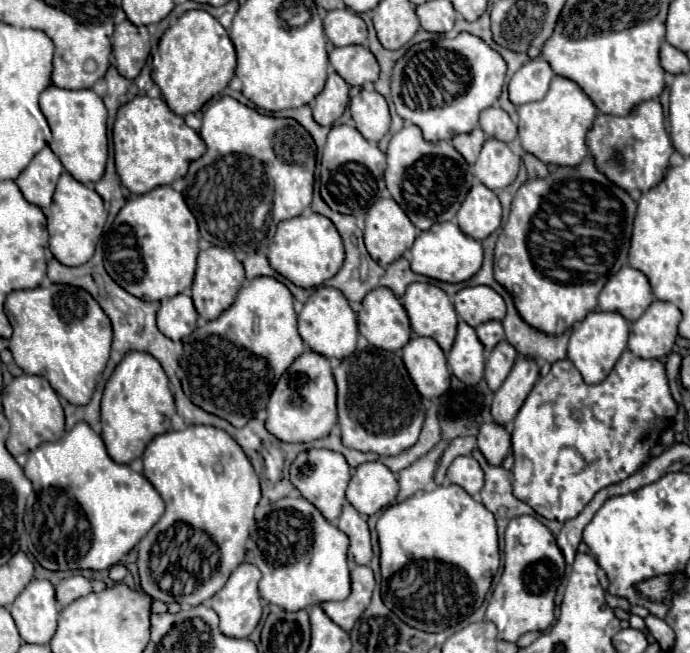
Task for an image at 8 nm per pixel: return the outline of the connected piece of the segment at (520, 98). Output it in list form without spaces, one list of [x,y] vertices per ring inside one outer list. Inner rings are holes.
[[[534,58],[534,60],[526,62],[512,76],[512,80],[508,84],[510,102],[514,106],[520,106],[520,104],[528,104],[528,102],[536,102],[536,100],[544,98],[552,78],[554,78],[554,72],[544,58]]]

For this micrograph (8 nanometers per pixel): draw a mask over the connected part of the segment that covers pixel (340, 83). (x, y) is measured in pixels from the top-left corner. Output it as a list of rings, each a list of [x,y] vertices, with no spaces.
[[[330,72],[324,90],[314,100],[312,106],[314,120],[320,126],[332,126],[332,122],[344,114],[346,106],[348,106],[348,84],[336,72]]]

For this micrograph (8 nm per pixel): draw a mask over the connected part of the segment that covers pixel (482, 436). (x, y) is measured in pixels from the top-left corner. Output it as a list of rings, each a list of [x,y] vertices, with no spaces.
[[[494,422],[482,424],[478,434],[478,450],[484,454],[488,464],[500,466],[502,460],[510,454],[510,434],[504,426]]]

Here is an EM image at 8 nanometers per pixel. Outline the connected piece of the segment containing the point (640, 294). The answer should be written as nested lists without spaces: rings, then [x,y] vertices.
[[[630,266],[620,268],[602,288],[598,296],[598,306],[604,312],[618,312],[628,322],[640,318],[640,314],[654,300],[648,278]]]

